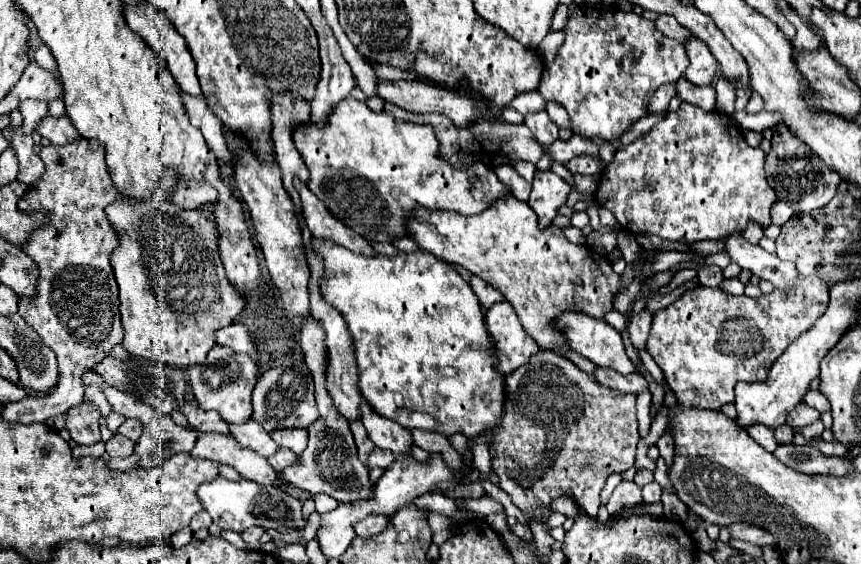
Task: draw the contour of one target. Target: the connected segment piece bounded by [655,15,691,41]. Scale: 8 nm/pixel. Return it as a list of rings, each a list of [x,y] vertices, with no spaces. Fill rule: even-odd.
[[[659,15],[659,17],[655,19],[655,27],[657,27],[663,35],[669,35],[669,37],[679,39],[679,41],[683,41],[683,39],[687,39],[687,37],[691,35],[685,27],[681,27],[681,25],[677,23],[677,19],[673,19],[673,15]]]

